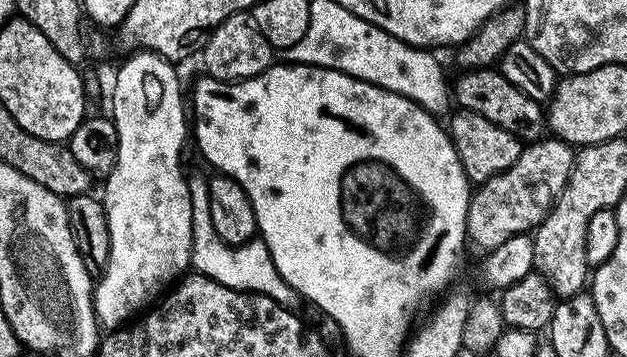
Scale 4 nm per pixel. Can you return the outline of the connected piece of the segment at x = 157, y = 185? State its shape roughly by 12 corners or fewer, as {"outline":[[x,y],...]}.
{"outline":[[136,51],[117,71],[118,159],[102,192],[108,331],[189,268],[177,66]]}

